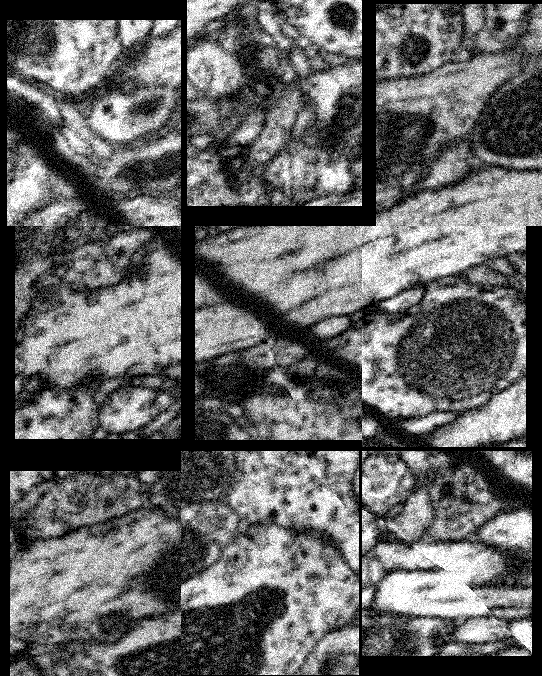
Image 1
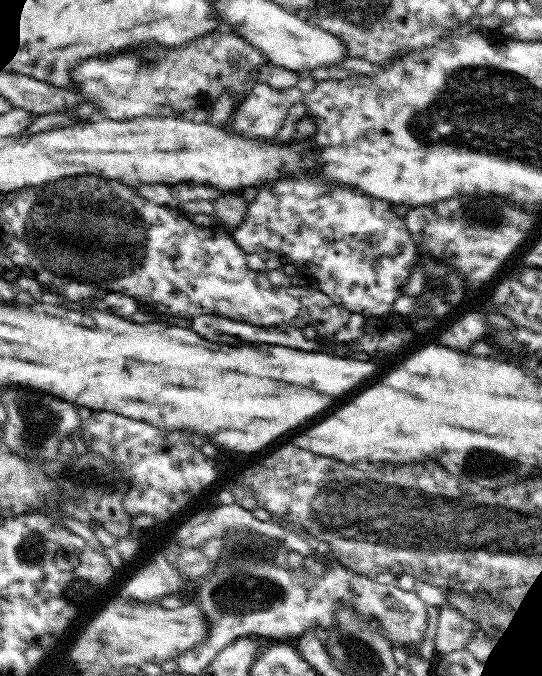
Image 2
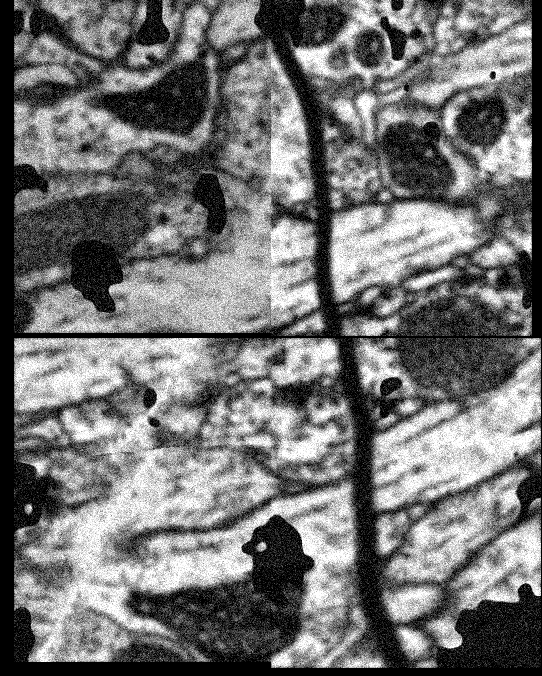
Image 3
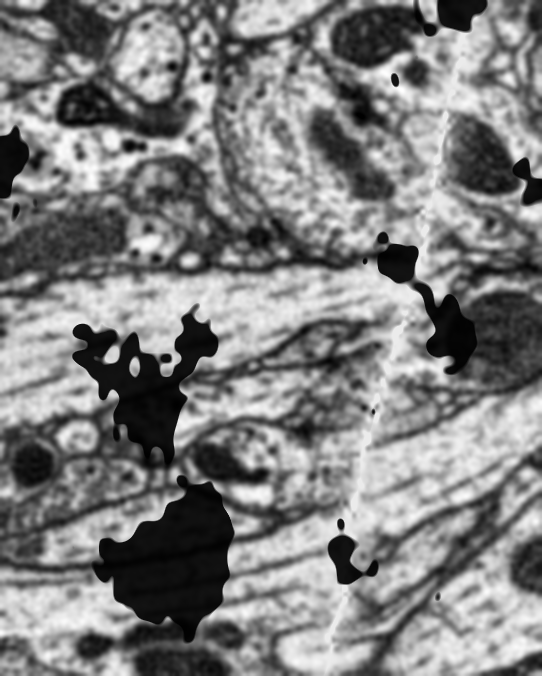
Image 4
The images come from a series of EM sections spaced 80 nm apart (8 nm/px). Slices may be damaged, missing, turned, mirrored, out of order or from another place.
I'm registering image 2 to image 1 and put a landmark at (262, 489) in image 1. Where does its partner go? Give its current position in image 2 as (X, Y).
(380, 234)

